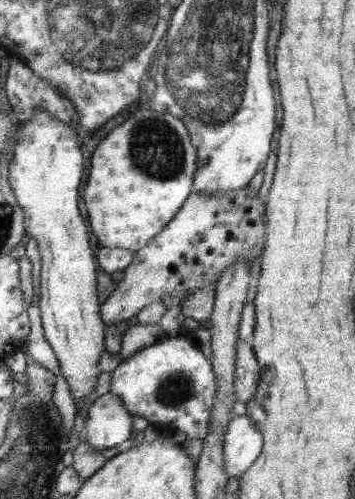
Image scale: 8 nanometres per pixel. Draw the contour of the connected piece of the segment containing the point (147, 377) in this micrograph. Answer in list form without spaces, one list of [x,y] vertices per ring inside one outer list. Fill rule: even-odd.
[[[168,337],[136,351],[112,370],[107,392],[118,396],[134,416],[145,418],[150,425],[170,428],[186,439],[204,438],[214,400],[214,374],[211,362],[191,339]]]

